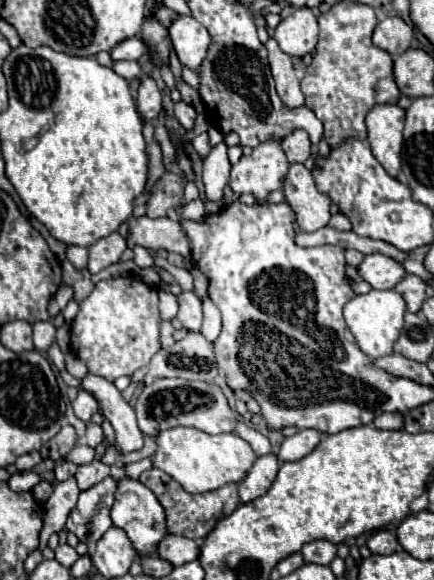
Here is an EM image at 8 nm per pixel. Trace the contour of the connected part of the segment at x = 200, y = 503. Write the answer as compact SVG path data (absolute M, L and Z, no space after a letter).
M149 469L145 471L139 481L143 485L147 485L155 497L159 499L159 503L165 507L165 513L167 513L167 529L169 533L173 535L183 535L183 537L189 537L189 539L203 539L219 521L219 517L227 517L231 515L237 505L239 505L239 497L237 497L237 485L235 483L229 483L217 491L209 491L209 493L201 493L201 495L191 495L187 491L183 491L183 487L173 479L169 477L167 473L163 473L161 469Z

